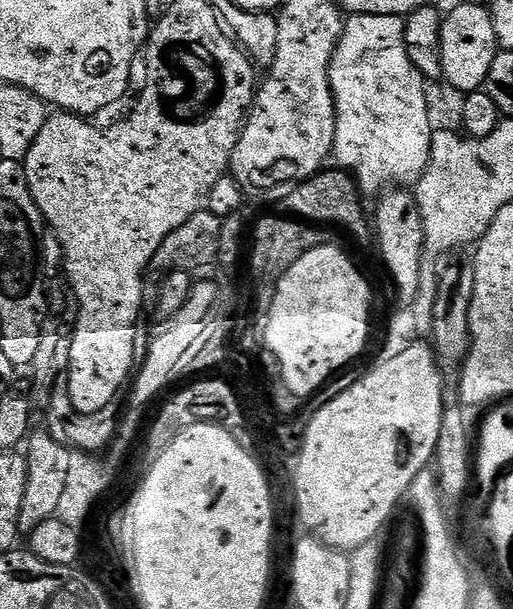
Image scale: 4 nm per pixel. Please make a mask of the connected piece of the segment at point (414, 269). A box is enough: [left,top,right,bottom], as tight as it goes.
[372,185,426,304]

